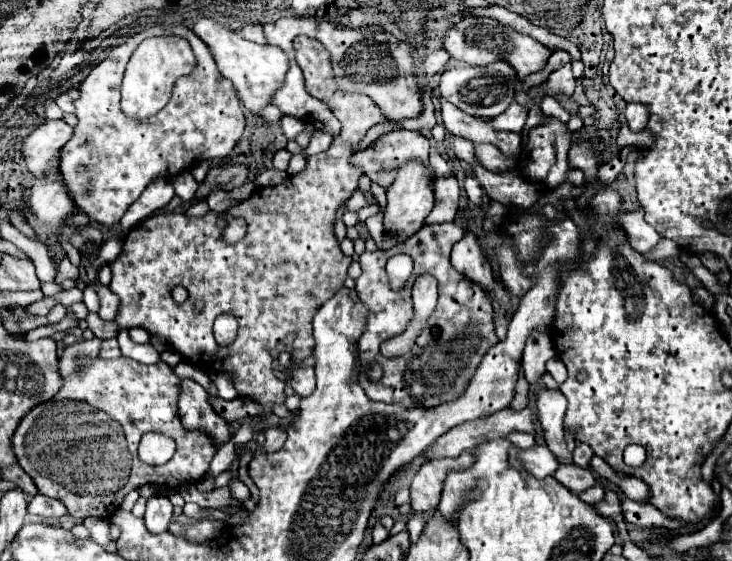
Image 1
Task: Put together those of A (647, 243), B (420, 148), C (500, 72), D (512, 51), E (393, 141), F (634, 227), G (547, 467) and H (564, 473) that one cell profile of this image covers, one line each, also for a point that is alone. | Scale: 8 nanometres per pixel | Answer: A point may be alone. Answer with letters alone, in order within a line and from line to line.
A F
B E
C
D
G
H

